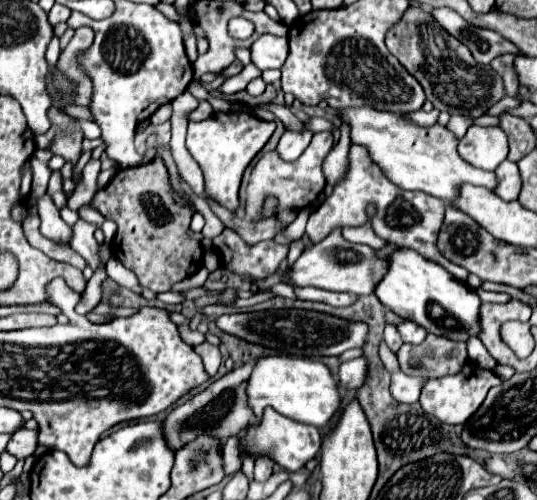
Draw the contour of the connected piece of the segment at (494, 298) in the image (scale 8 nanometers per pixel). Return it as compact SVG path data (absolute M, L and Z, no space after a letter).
M480 288L476 289L476 292L479 294L482 302L505 303L512 300L512 297L507 293L488 292Z

